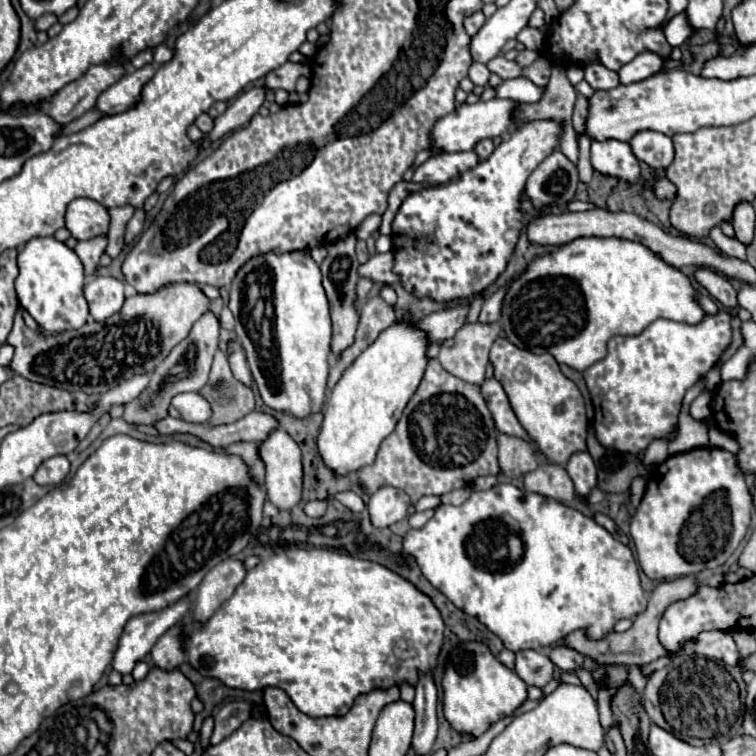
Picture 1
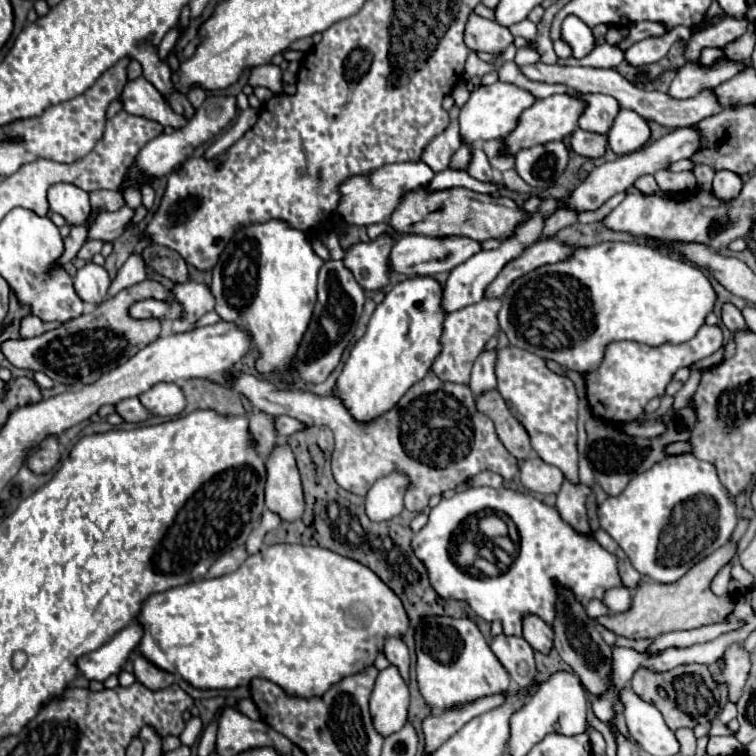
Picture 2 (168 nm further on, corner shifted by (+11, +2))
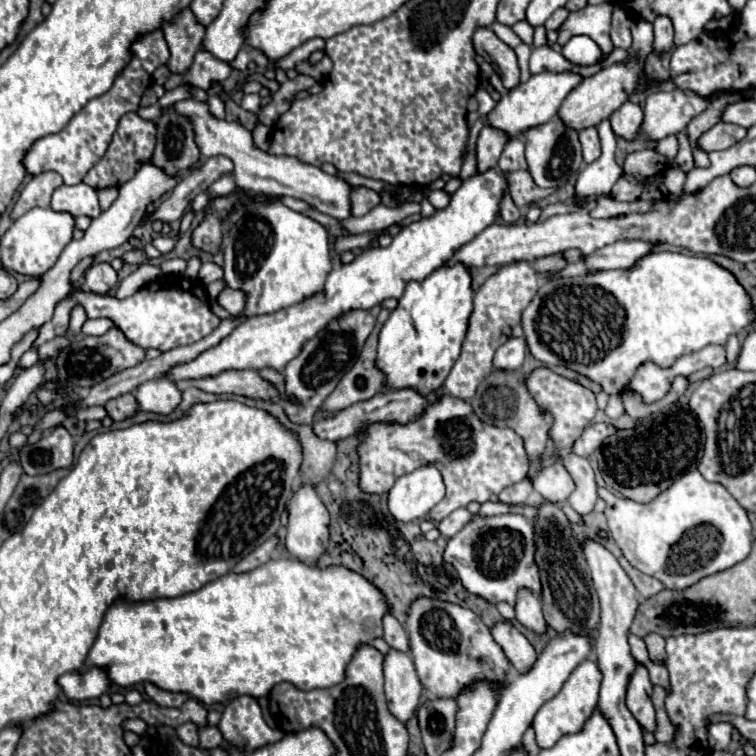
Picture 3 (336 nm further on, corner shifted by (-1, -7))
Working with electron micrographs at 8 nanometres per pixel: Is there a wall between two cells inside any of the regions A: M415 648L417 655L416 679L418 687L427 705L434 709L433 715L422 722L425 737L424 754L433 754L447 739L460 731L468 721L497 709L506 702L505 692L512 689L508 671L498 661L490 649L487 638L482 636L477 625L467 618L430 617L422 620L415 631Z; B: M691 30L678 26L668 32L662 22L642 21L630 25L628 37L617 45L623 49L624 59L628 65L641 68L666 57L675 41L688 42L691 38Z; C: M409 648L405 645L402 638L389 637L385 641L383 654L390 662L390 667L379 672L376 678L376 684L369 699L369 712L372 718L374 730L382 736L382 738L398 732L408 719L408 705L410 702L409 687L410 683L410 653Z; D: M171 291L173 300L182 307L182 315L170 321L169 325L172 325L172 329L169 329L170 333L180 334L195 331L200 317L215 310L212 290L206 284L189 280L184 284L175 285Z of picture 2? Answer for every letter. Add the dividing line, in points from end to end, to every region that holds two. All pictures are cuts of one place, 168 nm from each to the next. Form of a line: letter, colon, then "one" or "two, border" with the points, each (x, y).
A: two, border (504, 693), (489, 694), (460, 706), (434, 711)
B: two, border (669, 32), (659, 36), (642, 38), (624, 51)
C: two, border (391, 663), (399, 673), (407, 683)
D: one

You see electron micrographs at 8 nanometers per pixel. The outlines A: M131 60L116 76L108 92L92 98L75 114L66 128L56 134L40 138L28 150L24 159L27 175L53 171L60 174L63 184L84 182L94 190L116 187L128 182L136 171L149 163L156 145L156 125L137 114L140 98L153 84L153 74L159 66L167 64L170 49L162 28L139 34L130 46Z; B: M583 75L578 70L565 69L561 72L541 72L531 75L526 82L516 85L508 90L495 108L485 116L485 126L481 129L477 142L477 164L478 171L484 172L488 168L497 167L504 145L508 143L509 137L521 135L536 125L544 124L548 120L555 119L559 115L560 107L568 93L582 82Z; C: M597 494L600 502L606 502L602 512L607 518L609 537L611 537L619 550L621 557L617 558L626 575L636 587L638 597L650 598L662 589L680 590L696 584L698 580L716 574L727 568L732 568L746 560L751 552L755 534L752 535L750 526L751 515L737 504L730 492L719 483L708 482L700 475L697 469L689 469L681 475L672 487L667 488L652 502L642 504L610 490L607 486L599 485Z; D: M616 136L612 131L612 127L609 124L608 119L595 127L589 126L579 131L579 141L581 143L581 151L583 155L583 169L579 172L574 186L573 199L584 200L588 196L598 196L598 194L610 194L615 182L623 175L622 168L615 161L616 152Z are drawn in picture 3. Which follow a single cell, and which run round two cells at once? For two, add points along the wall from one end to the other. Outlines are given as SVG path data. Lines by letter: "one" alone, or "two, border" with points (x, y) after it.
A: two, border (136, 112), (128, 111), (118, 121), (105, 152), (85, 174), (82, 178), (83, 181)
B: two, border (486, 125), (501, 129), (508, 137)
C: two, border (622, 555), (636, 568), (655, 577), (665, 588)
D: two, border (597, 127), (600, 142), (599, 156), (584, 164)

